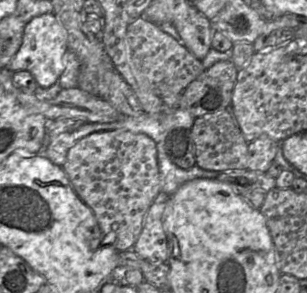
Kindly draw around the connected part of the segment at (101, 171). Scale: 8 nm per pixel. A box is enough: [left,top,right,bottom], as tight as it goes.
[62,130,160,252]

